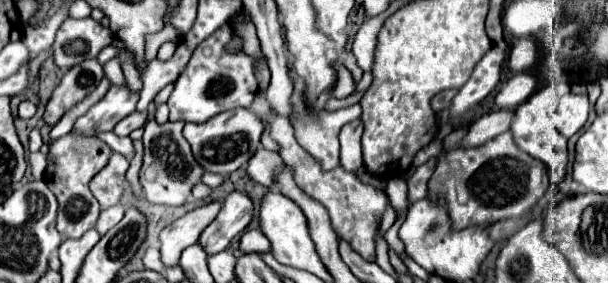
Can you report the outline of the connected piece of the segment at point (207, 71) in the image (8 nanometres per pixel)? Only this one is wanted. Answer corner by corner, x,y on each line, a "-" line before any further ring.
232,24
220,26
210,38
206,38
198,48
194,50
186,70
176,80
174,92
168,98
170,108
170,120
182,120
182,122
206,122
208,118
236,110
236,108
250,108
256,94
258,94
258,80
256,80
256,68
258,60
248,56
242,50
228,50
226,44
232,42

